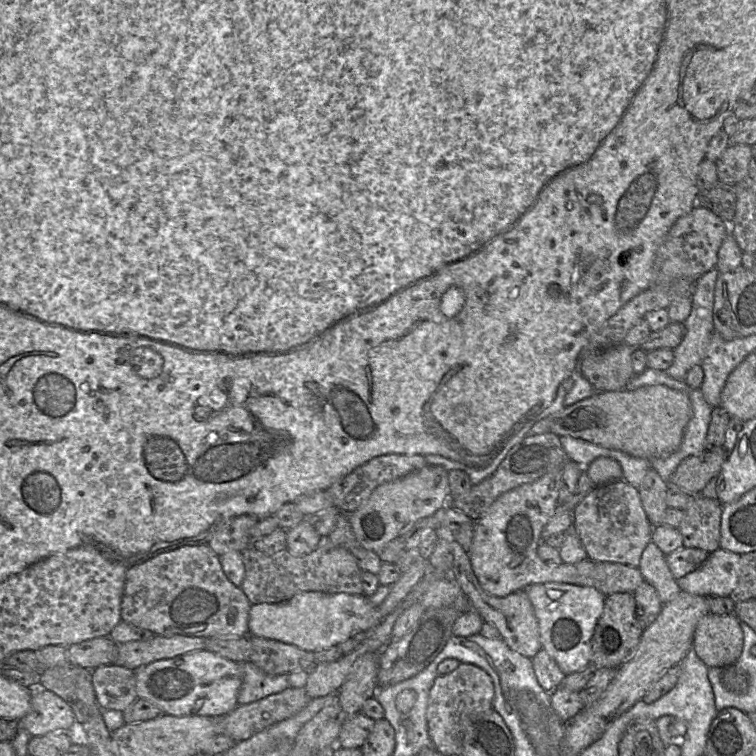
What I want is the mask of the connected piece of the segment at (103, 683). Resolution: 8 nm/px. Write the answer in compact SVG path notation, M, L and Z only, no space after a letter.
M116 664L92 670L92 684L102 710L124 712L137 698L136 672Z

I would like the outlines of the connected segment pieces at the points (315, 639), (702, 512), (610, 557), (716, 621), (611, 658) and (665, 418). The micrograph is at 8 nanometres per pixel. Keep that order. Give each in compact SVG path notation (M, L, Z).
M303 591L285 602L252 605L248 620L249 634L315 652L337 646L356 632L373 629L383 619L377 607L364 594Z
M693 497L678 528L683 547L702 549L709 554L720 548L722 509L723 504L718 499Z
M617 480L590 490L573 510L572 528L589 560L638 568L654 527L643 509L638 489L623 480Z
M734 614L705 615L696 626L692 648L708 668L734 664L743 649L740 620Z
M614 593L605 597L603 612L591 638L590 667L618 669L635 654L643 632L636 617L635 600L630 593Z
M665 385L643 386L635 390L596 392L575 404L545 418L551 433L557 436L570 436L593 444L623 451L629 455L655 459L666 457L681 445L684 430L692 417L692 404L687 394Z

